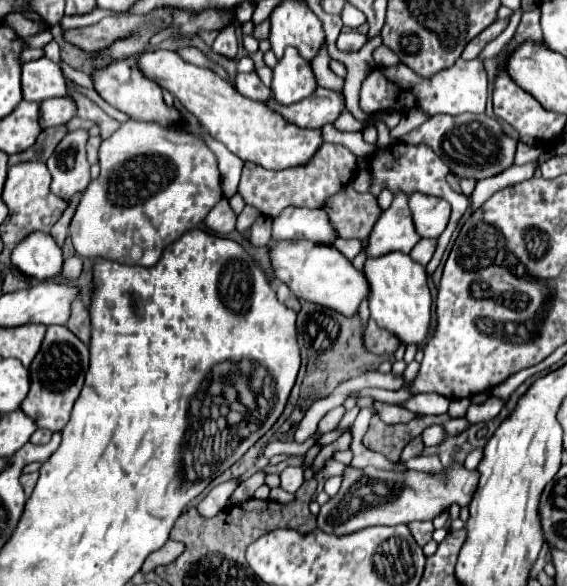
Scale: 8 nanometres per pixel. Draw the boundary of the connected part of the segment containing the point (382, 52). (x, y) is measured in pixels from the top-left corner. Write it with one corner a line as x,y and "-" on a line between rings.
379,45
379,47
373,51
373,59
375,59
375,63
377,63
379,67
381,67
381,65
389,67
389,65
399,63
399,57
397,57
389,47
385,47
385,45

